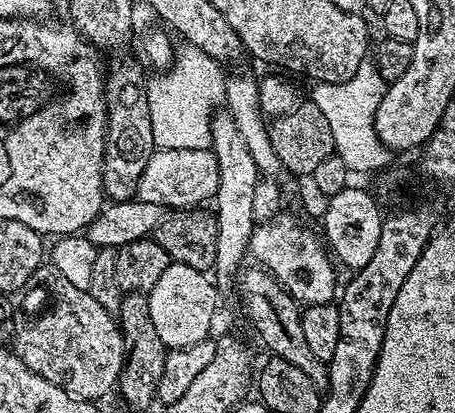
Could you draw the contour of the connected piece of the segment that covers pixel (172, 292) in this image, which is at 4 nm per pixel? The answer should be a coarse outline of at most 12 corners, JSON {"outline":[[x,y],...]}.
{"outline":[[171,262],[148,292],[167,351],[211,337],[219,287]]}

